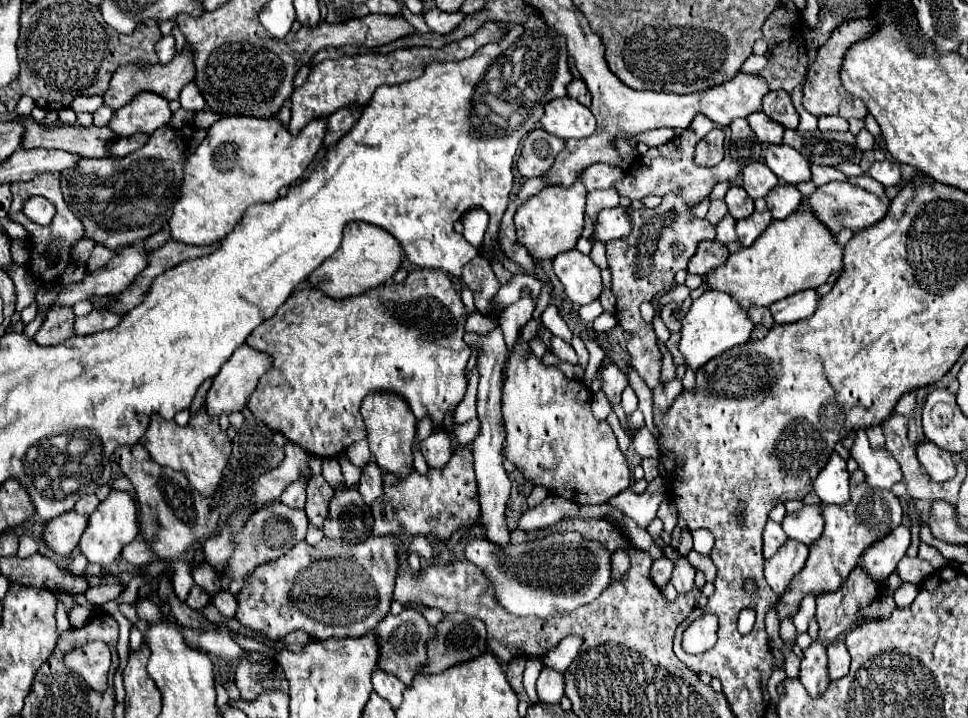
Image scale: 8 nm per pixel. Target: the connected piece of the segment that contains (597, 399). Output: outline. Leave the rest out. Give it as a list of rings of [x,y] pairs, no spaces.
[[[598,391],[598,393],[594,395],[594,401],[592,401],[592,413],[594,413],[594,417],[606,419],[610,411],[612,411],[612,405],[610,405],[606,393],[604,393],[604,391]]]

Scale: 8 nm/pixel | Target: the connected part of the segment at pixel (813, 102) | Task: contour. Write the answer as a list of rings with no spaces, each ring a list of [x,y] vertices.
[[[866,17],[866,19],[854,19],[854,21],[844,21],[840,27],[836,27],[830,35],[830,39],[818,49],[818,59],[812,65],[812,69],[808,71],[808,79],[804,85],[804,109],[810,111],[812,115],[838,115],[844,119],[850,117],[858,117],[864,119],[868,115],[868,109],[862,101],[858,101],[856,97],[850,97],[840,81],[840,65],[846,57],[846,51],[850,45],[864,41],[866,37],[870,37],[874,31],[878,29],[878,21],[874,17]]]

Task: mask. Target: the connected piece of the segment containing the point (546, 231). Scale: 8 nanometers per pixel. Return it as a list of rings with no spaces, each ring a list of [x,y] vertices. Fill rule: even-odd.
[[[578,177],[570,187],[548,185],[538,195],[528,197],[514,215],[518,243],[524,245],[534,259],[554,259],[558,253],[574,249],[584,227],[586,187]]]

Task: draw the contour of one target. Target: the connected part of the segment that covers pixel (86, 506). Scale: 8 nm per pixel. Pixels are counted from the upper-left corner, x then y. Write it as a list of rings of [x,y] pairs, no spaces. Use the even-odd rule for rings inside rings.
[[[86,495],[86,497],[82,497],[82,499],[76,503],[76,511],[82,513],[82,515],[90,515],[90,513],[96,511],[98,503],[100,503],[100,501],[98,501],[96,495]]]

